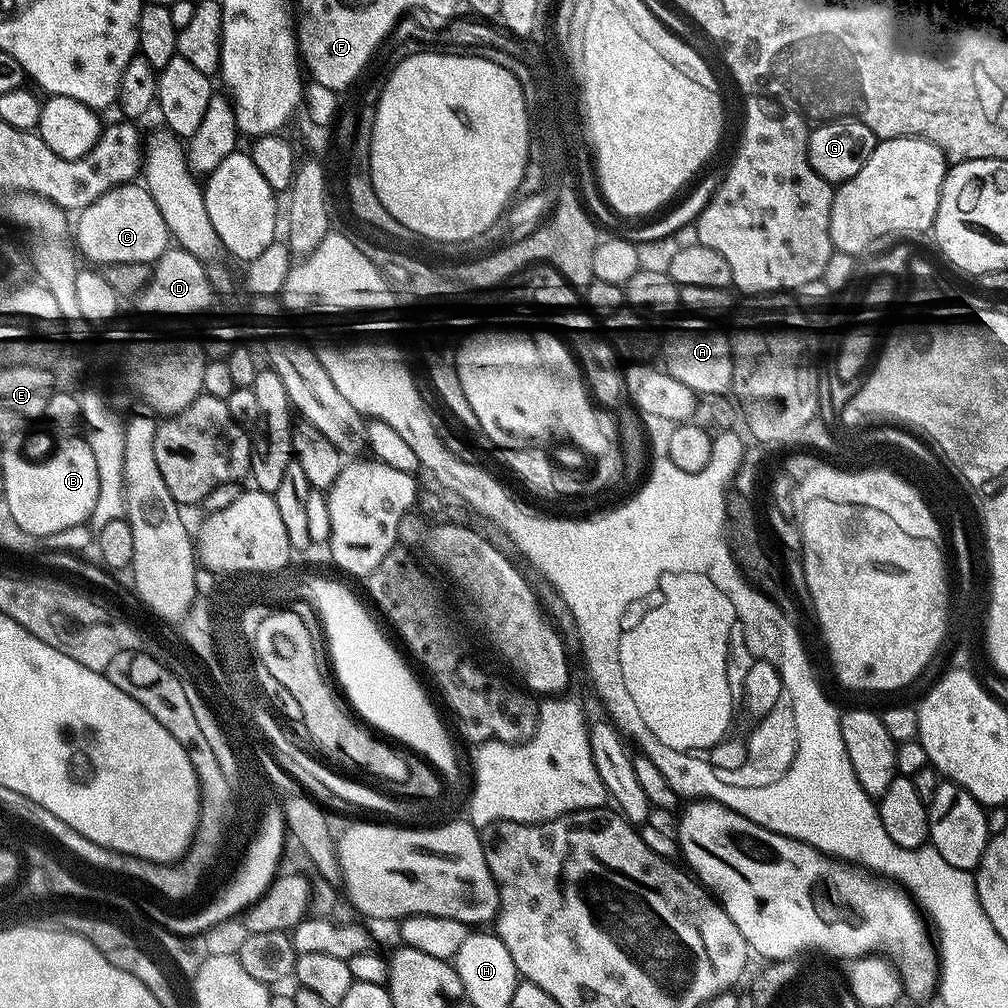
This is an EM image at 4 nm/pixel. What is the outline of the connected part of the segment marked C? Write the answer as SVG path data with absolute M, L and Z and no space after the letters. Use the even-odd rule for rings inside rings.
M143 183L120 184L111 188L85 208L74 220L74 243L79 255L93 260L93 265L151 264L155 265L170 247L170 233L162 212Z

